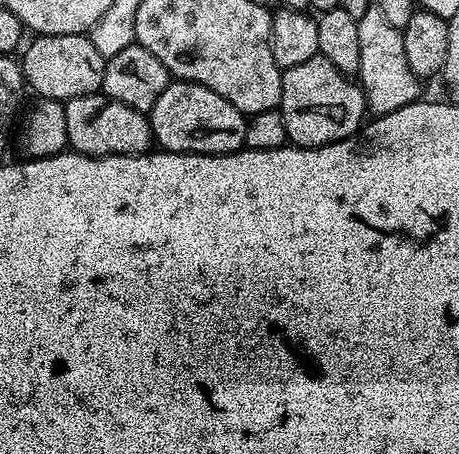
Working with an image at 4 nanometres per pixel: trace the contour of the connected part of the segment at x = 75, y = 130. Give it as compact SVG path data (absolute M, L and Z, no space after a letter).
M99 93L65 100L68 144L83 155L134 155L149 150L152 132L147 116Z

